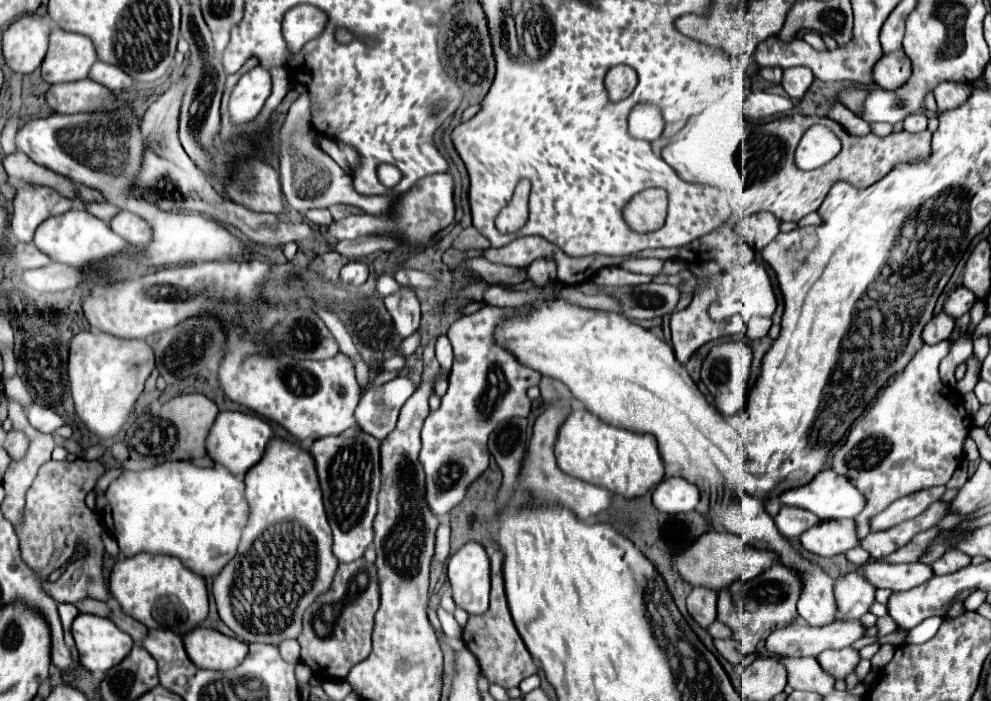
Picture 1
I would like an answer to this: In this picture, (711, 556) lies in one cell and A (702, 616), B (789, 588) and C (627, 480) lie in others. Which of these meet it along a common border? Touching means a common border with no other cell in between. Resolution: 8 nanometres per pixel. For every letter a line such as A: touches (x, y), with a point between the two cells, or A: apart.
A: touches (706, 587)
B: touches (753, 578)
C: apart

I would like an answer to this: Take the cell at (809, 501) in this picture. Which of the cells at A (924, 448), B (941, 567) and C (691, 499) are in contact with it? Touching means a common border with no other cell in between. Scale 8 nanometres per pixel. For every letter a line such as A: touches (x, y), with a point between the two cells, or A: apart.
A: touches (853, 485)
B: apart
C: apart

